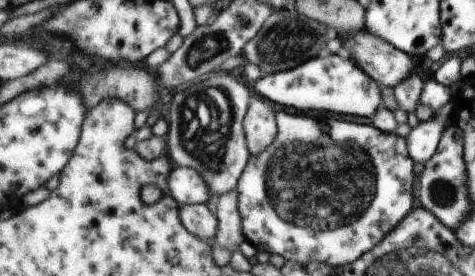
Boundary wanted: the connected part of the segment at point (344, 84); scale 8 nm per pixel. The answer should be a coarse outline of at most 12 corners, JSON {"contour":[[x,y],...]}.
{"contour":[[336,53],[254,88],[294,112],[373,118],[381,85]]}

